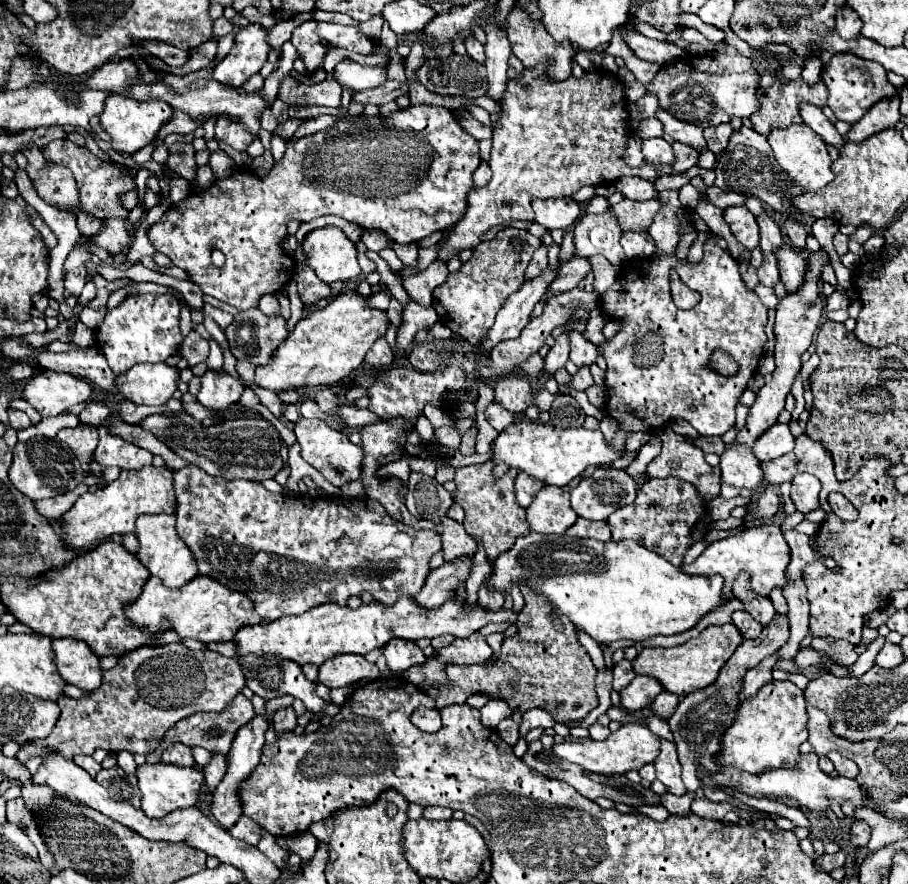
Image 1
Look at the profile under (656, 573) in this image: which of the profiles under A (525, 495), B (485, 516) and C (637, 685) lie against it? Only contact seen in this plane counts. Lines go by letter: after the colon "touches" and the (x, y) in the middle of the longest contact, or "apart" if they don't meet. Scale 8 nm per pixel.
A: apart
B: touches (512, 545)
C: apart

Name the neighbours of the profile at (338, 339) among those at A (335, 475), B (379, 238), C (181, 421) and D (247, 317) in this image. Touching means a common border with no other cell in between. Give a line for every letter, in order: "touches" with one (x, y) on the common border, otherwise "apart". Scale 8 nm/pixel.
A: apart
B: apart
C: apart
D: touches (273, 352)

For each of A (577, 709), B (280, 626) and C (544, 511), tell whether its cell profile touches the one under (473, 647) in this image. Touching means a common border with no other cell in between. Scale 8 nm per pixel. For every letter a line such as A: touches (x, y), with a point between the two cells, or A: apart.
A: touches (465, 664)
B: touches (467, 636)
C: apart

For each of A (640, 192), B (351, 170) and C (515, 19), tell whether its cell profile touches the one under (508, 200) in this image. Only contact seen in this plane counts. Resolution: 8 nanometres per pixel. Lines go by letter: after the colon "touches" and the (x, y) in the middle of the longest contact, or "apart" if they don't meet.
A: touches (632, 175)
B: touches (463, 210)
C: touches (559, 80)

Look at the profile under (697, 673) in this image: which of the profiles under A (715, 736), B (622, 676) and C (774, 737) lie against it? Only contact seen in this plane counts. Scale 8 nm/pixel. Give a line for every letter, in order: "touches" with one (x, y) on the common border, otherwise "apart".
A: touches (718, 673)
B: touches (633, 668)
C: apart

